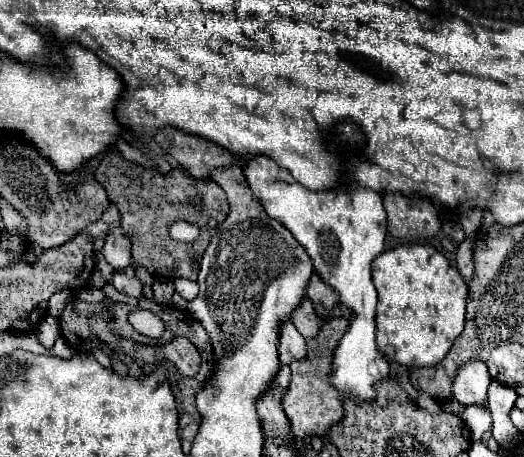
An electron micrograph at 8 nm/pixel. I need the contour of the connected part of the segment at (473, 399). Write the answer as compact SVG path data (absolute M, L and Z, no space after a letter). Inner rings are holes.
M470 360L458 368L452 382L452 398L460 404L480 404L486 400L486 390L490 384L488 366L482 360Z

